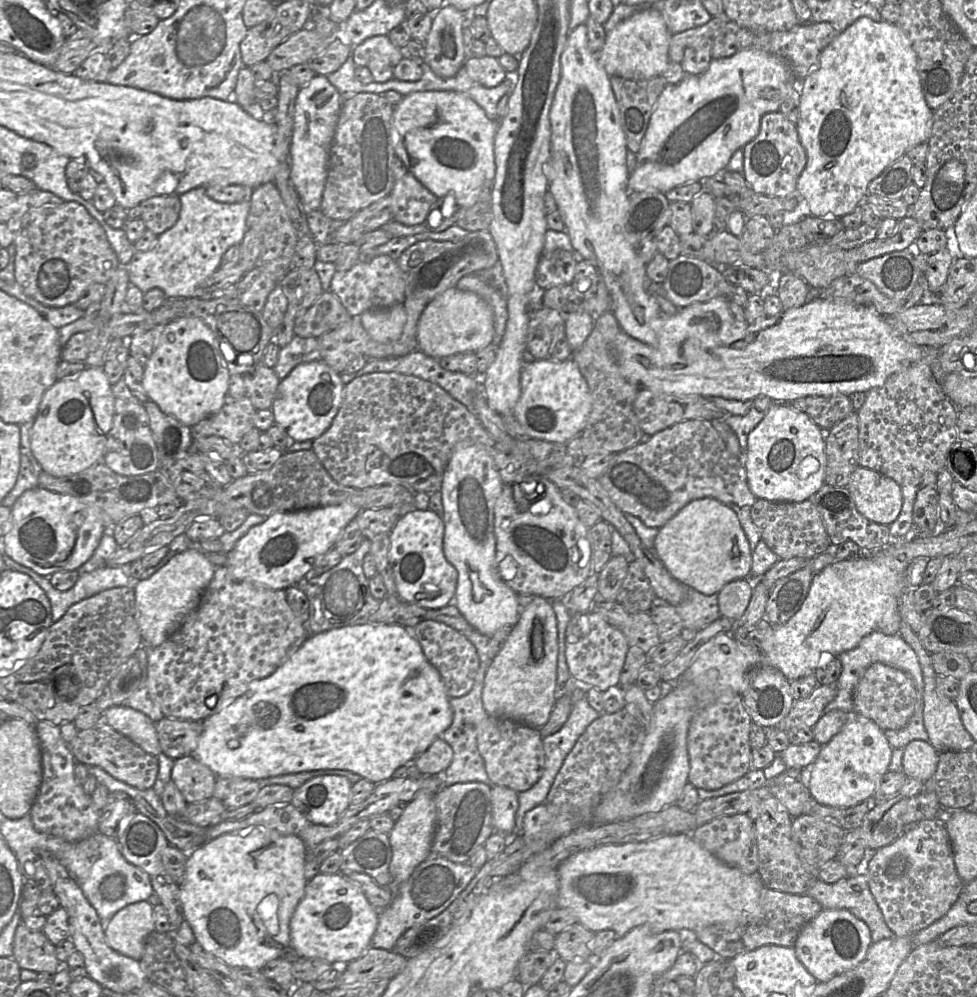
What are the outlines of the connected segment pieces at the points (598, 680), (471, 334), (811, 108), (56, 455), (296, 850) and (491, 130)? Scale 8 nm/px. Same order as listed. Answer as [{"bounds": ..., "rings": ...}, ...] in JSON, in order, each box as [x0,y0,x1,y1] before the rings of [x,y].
[{"bounds":[565,611,629,693],"rings":[[[594,611],[571,615],[565,632],[565,656],[572,680],[609,693],[619,685],[629,645],[624,633]]]},{"bounds":[417,287,494,360],"rings":[[[452,287],[434,297],[422,312],[417,349],[438,360],[453,354],[478,352],[493,342],[494,332],[494,314],[489,303],[473,291]]]},{"bounds":[796,17,933,219],"rings":[[[860,17],[833,40],[821,53],[818,63],[800,85],[799,117],[796,123],[800,141],[807,154],[806,166],[798,178],[796,193],[803,198],[808,211],[815,217],[837,217],[841,219],[862,205],[869,183],[878,177],[889,165],[896,162],[916,145],[927,143],[931,133],[933,110],[925,100],[917,67],[917,55],[904,31],[896,24],[886,21],[875,22],[869,17]]]},{"bounds":[31,367,114,477],"rings":[[[86,367],[79,375],[68,380],[57,380],[45,393],[31,431],[31,450],[42,470],[63,477],[78,474],[102,462],[107,436],[113,425],[114,397],[102,367]]]},{"bounds":[180,827,307,970],"rings":[[[248,827],[207,840],[187,855],[180,900],[196,941],[233,968],[261,970],[290,944],[290,920],[304,896],[307,845],[298,835]]]},{"bounds":[392,91,497,207],"rings":[[[419,91],[404,95],[394,107],[392,118],[393,147],[408,172],[438,199],[453,196],[457,207],[473,206],[495,177],[494,138],[497,124],[468,95],[455,91]]]}]

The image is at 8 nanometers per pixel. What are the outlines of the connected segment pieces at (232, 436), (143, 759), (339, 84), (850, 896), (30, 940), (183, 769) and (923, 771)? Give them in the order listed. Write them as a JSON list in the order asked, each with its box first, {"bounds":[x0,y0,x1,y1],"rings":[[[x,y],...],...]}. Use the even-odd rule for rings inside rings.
[{"bounds":[191,394,256,444],"rings":[[[227,394],[218,412],[191,427],[193,440],[216,436],[239,444],[242,437],[255,427],[256,412],[248,396],[236,399]]]},{"bounds":[70,714,158,789],"rings":[[[104,714],[91,728],[78,730],[70,746],[76,763],[100,767],[115,779],[137,789],[152,788],[158,777],[157,756],[146,753],[129,738],[114,730]]]},{"bounds":[327,52,386,104],"rings":[[[352,52],[344,64],[334,73],[327,75],[329,82],[336,88],[340,95],[340,103],[343,104],[358,93],[382,94],[386,91],[382,83],[372,82],[362,84],[354,77],[356,65],[353,60]]]},{"bounds":[806,874,894,943],"rings":[[[851,874],[836,883],[815,879],[806,894],[823,909],[847,910],[862,920],[871,932],[872,943],[894,936],[884,921],[865,875]]]},{"bounds":[13,922,60,975],"rings":[[[22,922],[14,934],[13,956],[20,969],[36,973],[47,972],[54,975],[60,969],[53,945],[45,934],[30,931]]]},{"bounds":[171,754,217,803],"rings":[[[192,754],[174,761],[171,780],[185,801],[195,803],[213,797],[217,776]]]},{"bounds":[903,740,939,782],"rings":[[[913,740],[903,752],[903,772],[907,777],[926,782],[937,770],[939,752],[930,742]]]}]

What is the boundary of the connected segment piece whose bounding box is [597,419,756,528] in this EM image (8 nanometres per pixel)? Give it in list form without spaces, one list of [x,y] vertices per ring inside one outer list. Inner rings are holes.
[[[707,419],[682,421],[656,434],[646,443],[638,443],[617,453],[603,474],[597,478],[611,499],[623,512],[639,518],[646,526],[661,528],[692,500],[714,498],[723,504],[751,507],[756,497],[747,483],[746,469],[727,448]]]

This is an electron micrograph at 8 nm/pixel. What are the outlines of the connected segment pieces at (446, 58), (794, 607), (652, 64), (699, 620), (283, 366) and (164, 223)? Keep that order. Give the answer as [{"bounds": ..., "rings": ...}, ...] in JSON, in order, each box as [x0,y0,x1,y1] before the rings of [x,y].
[{"bounds":[423,3,465,78],"rings":[[[446,3],[433,14],[432,28],[423,44],[423,60],[441,78],[453,77],[465,63],[465,21],[464,12]]]},{"bounds":[765,568,815,625],"rings":[[[802,568],[781,578],[770,591],[765,616],[772,625],[783,625],[803,604],[815,573]]]},{"bounds":[597,7,672,80],"rings":[[[652,7],[644,9],[621,21],[606,34],[604,46],[597,58],[610,77],[619,76],[630,80],[659,77],[670,62],[669,46],[672,35],[659,10]]]},{"bounds":[675,587,722,631],"rings":[[[691,587],[687,588],[686,598],[675,609],[683,620],[684,628],[692,631],[699,631],[722,616],[718,593],[703,595]]]},{"bounds":[273,336,322,380],"rings":[[[294,336],[287,346],[280,349],[278,361],[273,370],[277,377],[282,380],[297,365],[312,361],[322,361],[318,339]]]},{"bounds":[140,194,181,236],"rings":[[[156,194],[140,203],[141,219],[146,228],[157,236],[170,229],[177,222],[181,202],[176,194]]]}]

